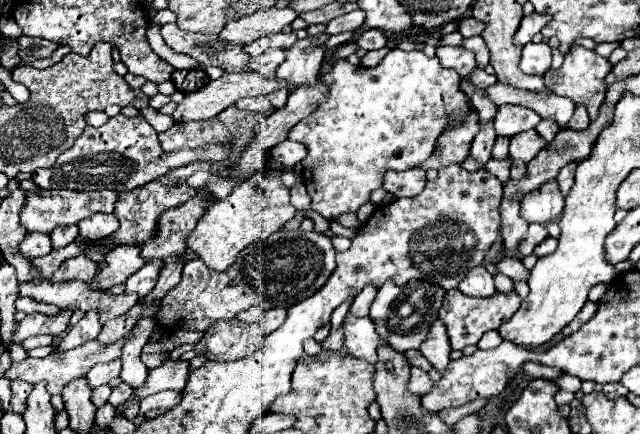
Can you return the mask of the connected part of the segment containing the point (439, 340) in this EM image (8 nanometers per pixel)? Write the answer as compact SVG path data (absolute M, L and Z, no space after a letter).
M437 320L431 326L431 332L427 336L427 340L423 342L421 354L431 362L431 366L439 372L445 372L449 362L451 362L451 346L449 346L449 338L445 332L445 326L441 320Z

